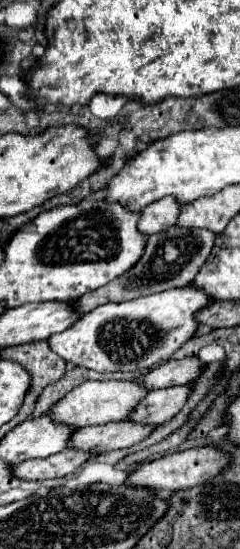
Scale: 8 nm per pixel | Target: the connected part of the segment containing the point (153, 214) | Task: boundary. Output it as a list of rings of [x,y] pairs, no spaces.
[[[165,197],[147,205],[141,213],[139,231],[143,231],[145,235],[153,235],[173,227],[179,219],[179,209],[181,209],[181,203],[177,203],[173,197]]]

